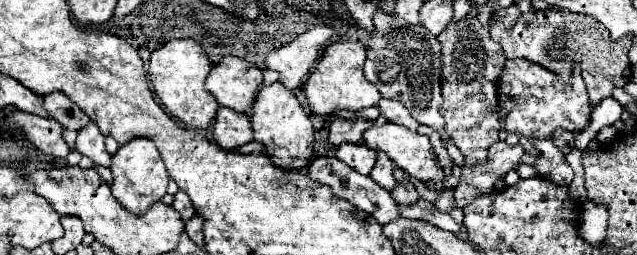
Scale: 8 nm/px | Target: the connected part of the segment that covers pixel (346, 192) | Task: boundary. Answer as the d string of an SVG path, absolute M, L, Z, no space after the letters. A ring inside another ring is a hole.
M319 156L311 162L309 166L309 178L317 180L317 184L329 186L333 196L337 198L345 198L347 202L351 202L355 208L361 208L363 212L369 212L379 224L387 224L391 220L395 220L399 214L397 202L389 196L389 192L385 188L381 188L371 176L361 176L359 172L355 172L353 168L345 166L343 162L339 162L337 158L327 158L327 156Z

